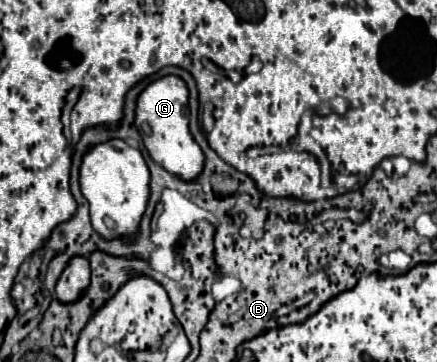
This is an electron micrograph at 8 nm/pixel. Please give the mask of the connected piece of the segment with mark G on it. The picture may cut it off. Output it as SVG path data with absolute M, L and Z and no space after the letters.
M165 76L151 82L137 100L137 126L139 130L151 128L151 134L143 134L149 156L161 164L167 172L175 174L183 182L195 182L205 168L205 154L193 140L189 130L189 90L179 76Z

